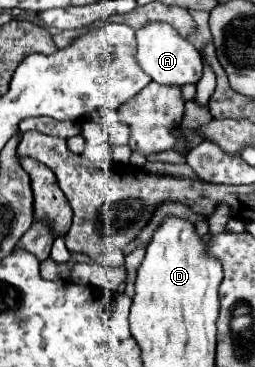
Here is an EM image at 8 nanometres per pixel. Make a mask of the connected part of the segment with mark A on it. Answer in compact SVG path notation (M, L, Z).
M151 21L135 31L137 39L137 51L135 61L141 63L141 69L157 83L163 85L185 85L185 83L197 83L203 71L201 55L195 49L193 43L189 43L183 35L179 35L177 29L173 29L169 23L163 21Z

